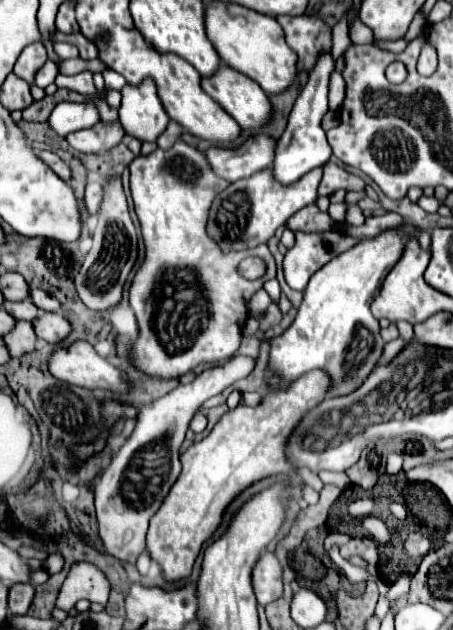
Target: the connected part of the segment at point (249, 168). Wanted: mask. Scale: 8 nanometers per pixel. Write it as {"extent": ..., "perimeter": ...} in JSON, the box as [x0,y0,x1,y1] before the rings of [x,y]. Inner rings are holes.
{"extent":[205,134,275,182],"perimeter":[[[265,134],[251,136],[241,148],[237,150],[225,150],[211,146],[205,156],[211,166],[211,170],[227,180],[237,182],[241,178],[249,178],[257,174],[259,170],[267,168],[271,164],[271,154],[275,148],[275,140]]]}

